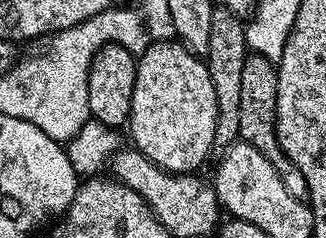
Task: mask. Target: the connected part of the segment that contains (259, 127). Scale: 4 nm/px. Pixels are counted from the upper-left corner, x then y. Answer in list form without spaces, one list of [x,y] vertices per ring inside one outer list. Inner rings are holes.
[[[248,55],[247,61],[241,73],[241,126],[239,127],[239,140],[244,144],[253,146],[253,150],[258,150],[265,154],[265,159],[273,170],[277,170],[277,178],[293,194],[293,198],[301,201],[307,200],[309,186],[305,182],[305,174],[289,162],[289,158],[279,149],[277,134],[275,133],[275,123],[277,122],[277,78],[279,77],[278,67],[264,56]]]

